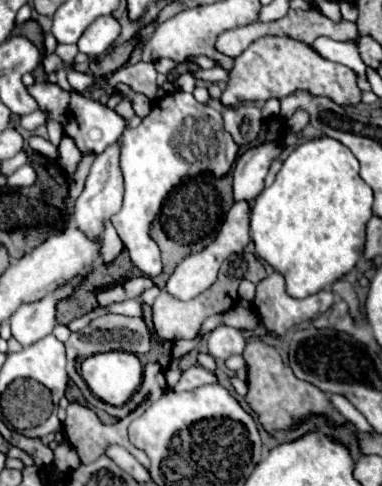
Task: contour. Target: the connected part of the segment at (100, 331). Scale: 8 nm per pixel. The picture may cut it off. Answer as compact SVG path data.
M109 314L109 316L101 316L97 320L93 320L87 328L83 328L81 332L73 332L71 338L65 342L65 348L67 348L67 374L69 378L79 386L79 390L83 392L83 396L87 398L87 402L95 408L101 408L105 410L107 414L115 416L115 418L125 418L127 414L131 414L145 398L149 398L151 394L143 394L143 392L137 392L135 398L131 398L125 406L121 408L115 408L115 406L109 406L105 404L103 400L99 400L89 388L87 384L83 382L79 370L77 370L77 362L87 358L87 356L93 356L93 354L99 354L99 352L109 352L109 350L127 350L131 354L147 354L149 352L149 330L143 322L143 318L127 318L127 316L117 316L117 314Z

